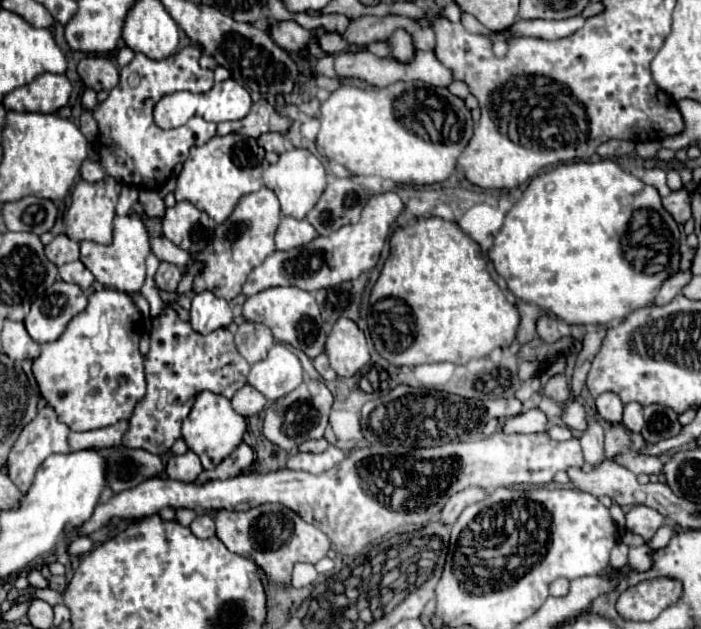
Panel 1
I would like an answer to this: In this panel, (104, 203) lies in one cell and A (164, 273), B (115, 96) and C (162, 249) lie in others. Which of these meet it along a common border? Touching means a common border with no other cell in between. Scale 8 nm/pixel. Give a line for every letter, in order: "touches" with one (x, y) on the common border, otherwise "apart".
A: apart
B: touches (92, 182)
C: apart

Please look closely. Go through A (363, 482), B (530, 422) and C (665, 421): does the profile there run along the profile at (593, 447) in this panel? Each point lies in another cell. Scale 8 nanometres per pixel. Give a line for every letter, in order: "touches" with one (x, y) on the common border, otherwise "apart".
A: touches (582, 450)
B: apart
C: apart

